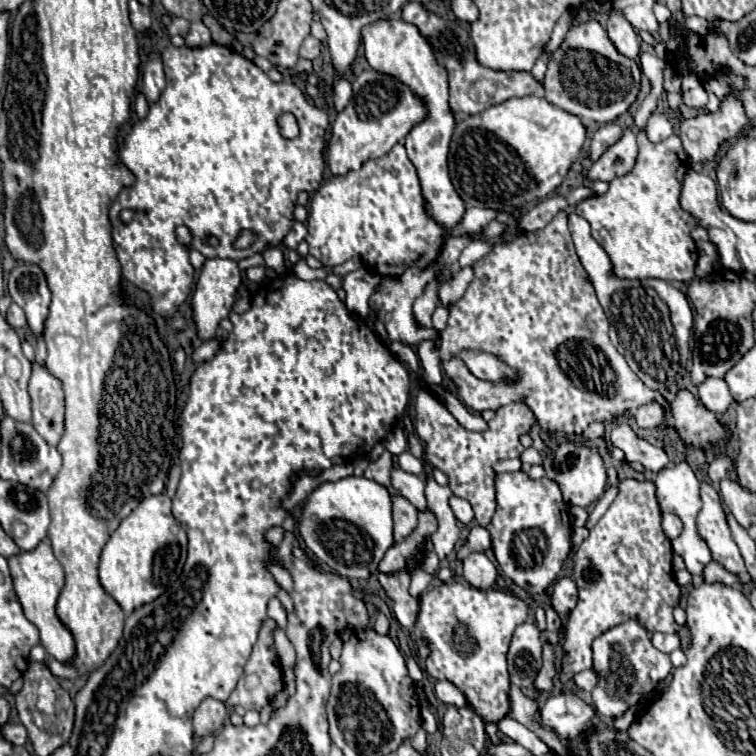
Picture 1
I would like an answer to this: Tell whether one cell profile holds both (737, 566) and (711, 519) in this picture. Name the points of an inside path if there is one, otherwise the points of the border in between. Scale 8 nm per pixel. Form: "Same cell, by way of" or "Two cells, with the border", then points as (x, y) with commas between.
Same cell, by way of (738, 564), (732, 549), (721, 520)

